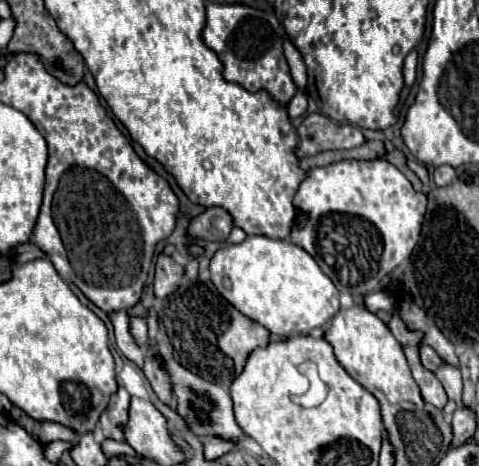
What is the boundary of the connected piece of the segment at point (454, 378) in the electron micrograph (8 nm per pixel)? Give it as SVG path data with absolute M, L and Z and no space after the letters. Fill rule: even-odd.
M450 364L440 366L440 370L436 370L438 380L442 382L442 386L446 388L446 394L450 400L454 400L456 404L462 404L462 376L460 370L456 370Z

